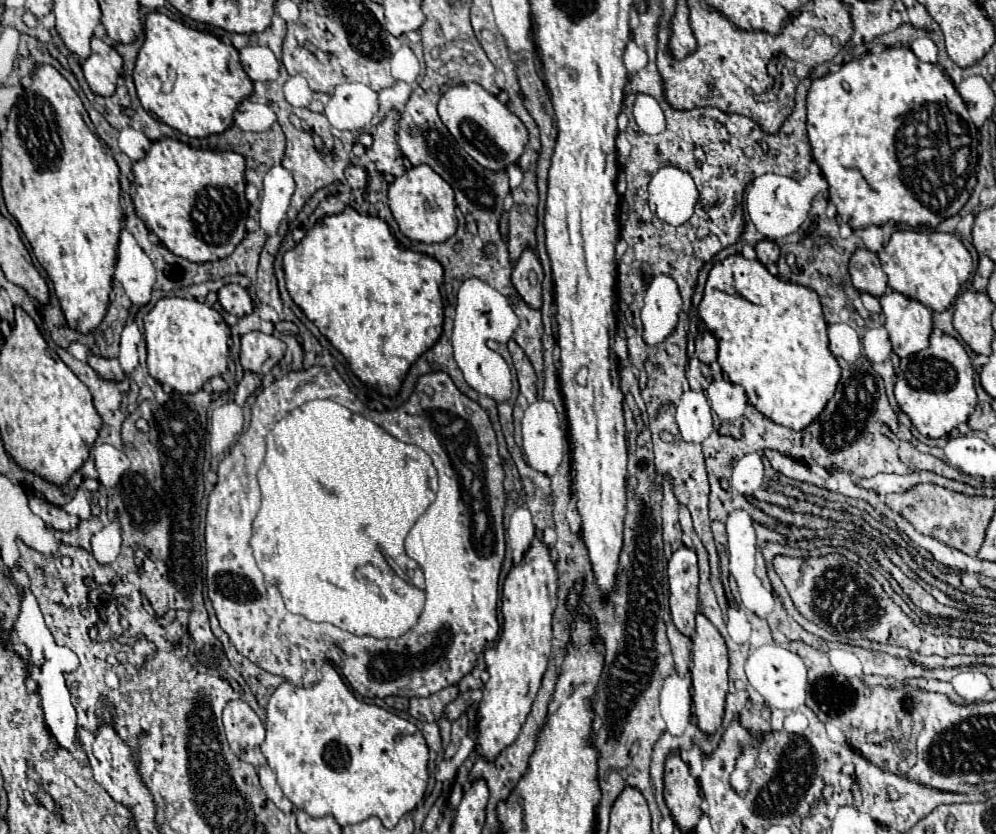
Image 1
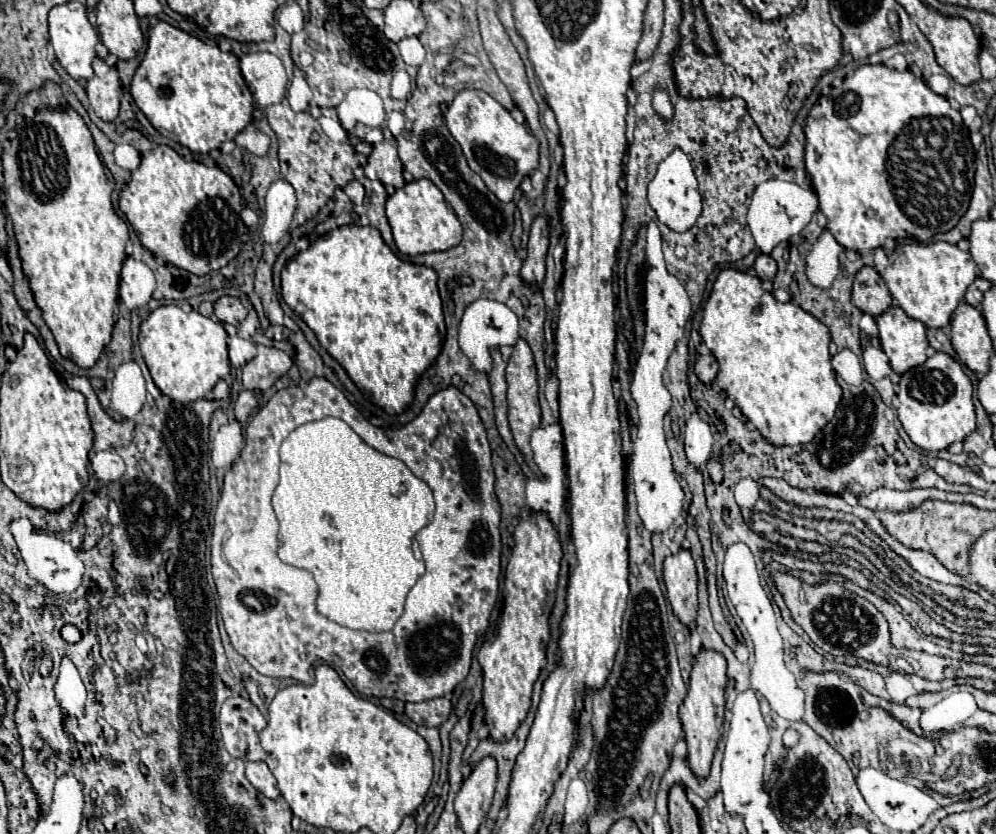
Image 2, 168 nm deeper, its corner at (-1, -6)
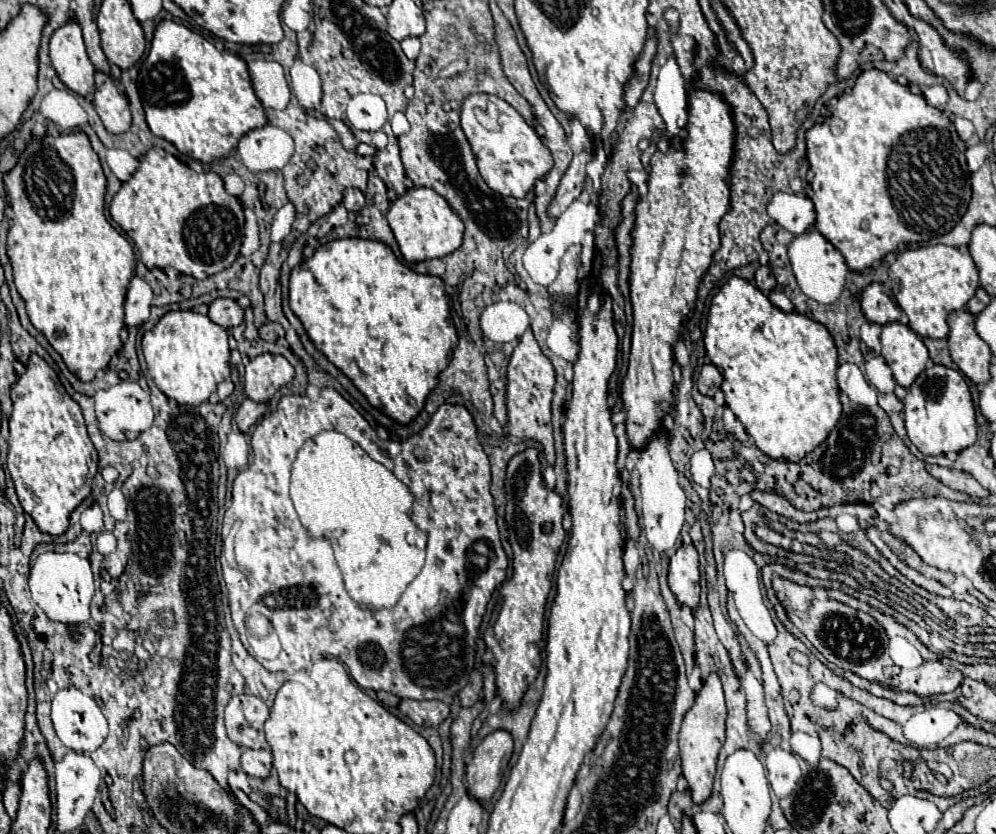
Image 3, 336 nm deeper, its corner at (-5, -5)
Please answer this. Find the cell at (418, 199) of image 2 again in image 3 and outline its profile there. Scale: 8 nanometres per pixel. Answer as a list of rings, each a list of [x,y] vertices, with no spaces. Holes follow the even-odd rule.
[[[413,187],[403,197],[391,203],[387,213],[389,227],[397,239],[401,255],[407,263],[419,263],[425,259],[439,259],[453,253],[463,241],[463,221],[449,207],[449,203],[427,187]]]

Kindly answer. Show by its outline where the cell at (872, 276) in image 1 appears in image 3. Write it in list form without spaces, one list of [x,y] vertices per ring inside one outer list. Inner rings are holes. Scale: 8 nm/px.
[[[871,283],[861,293],[861,309],[867,321],[877,325],[887,325],[901,319],[901,309],[891,297],[891,291],[883,283]]]

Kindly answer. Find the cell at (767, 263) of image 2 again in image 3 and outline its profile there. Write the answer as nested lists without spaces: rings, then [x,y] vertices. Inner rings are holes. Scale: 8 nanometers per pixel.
[[[759,267],[759,269],[755,271],[755,285],[757,285],[757,289],[761,289],[765,295],[773,291],[773,287],[777,285],[777,281],[775,281],[775,277],[773,277],[773,273],[771,273],[769,267]]]

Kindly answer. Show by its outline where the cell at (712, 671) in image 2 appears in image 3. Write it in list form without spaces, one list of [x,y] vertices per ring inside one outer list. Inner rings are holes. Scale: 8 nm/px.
[[[711,673],[705,683],[701,693],[695,697],[693,707],[683,719],[681,733],[679,733],[679,749],[681,749],[681,767],[683,767],[683,777],[689,785],[691,799],[695,805],[701,805],[711,797],[713,791],[713,777],[715,777],[715,767],[717,767],[717,757],[725,741],[725,699],[723,699],[723,687],[721,681],[715,673]]]

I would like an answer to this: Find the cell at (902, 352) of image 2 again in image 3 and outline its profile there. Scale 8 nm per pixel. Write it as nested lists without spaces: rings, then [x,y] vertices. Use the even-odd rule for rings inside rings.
[[[887,323],[881,329],[881,355],[891,367],[897,385],[905,389],[909,389],[929,361],[923,339],[901,323]]]

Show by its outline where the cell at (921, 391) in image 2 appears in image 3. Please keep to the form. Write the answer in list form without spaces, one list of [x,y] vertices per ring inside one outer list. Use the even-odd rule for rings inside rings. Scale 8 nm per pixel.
[[[929,365],[909,387],[905,397],[905,427],[911,443],[927,455],[963,451],[977,441],[975,407],[963,375],[943,365]]]

